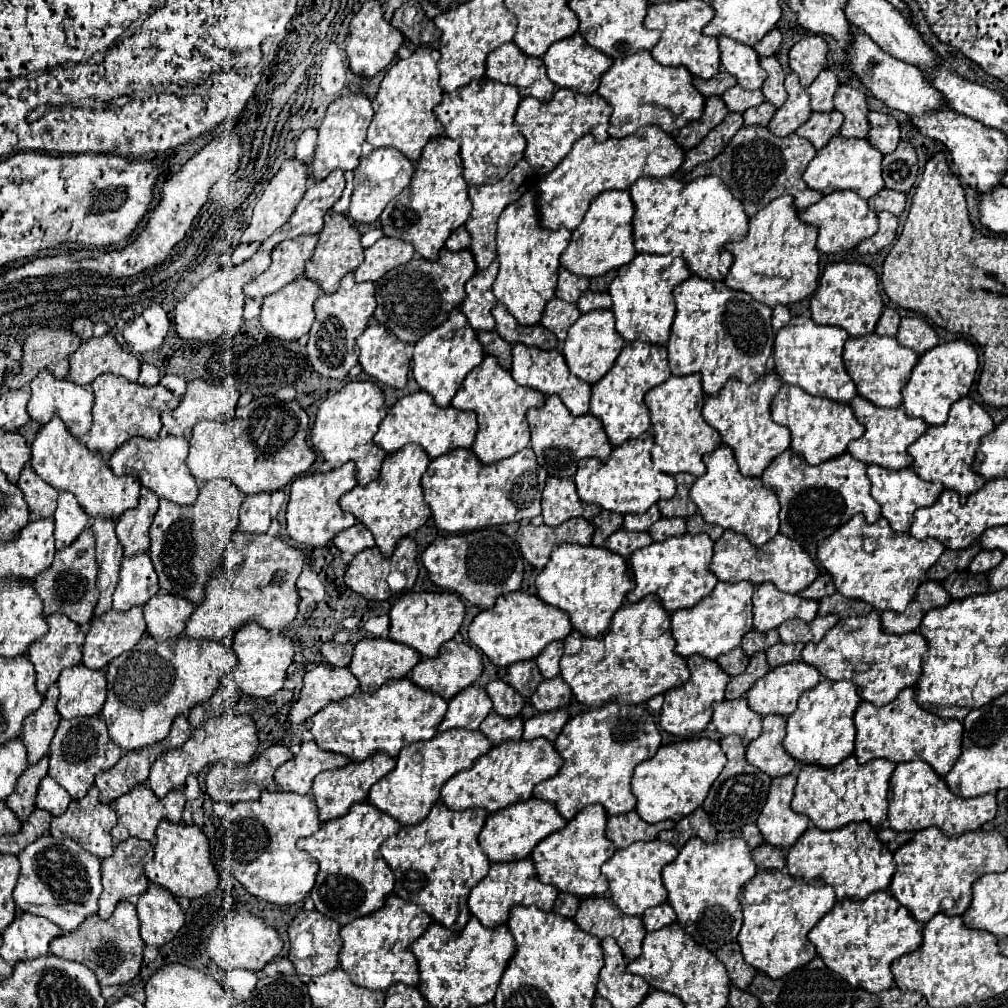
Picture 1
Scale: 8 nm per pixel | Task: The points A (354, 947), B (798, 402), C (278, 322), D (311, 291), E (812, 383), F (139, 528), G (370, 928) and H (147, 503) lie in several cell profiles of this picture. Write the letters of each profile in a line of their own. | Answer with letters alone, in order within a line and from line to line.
A G
B
C D
E
F H

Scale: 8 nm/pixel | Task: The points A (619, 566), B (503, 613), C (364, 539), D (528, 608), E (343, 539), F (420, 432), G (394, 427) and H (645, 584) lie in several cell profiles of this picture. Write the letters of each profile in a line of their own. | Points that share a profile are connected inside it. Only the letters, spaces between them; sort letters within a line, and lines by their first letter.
A
B D
C E
F G
H

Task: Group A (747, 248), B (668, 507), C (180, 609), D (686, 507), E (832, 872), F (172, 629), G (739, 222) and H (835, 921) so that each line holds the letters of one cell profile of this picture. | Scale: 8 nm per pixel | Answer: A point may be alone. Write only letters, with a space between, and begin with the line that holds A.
A
B D
C F
E
G
H

